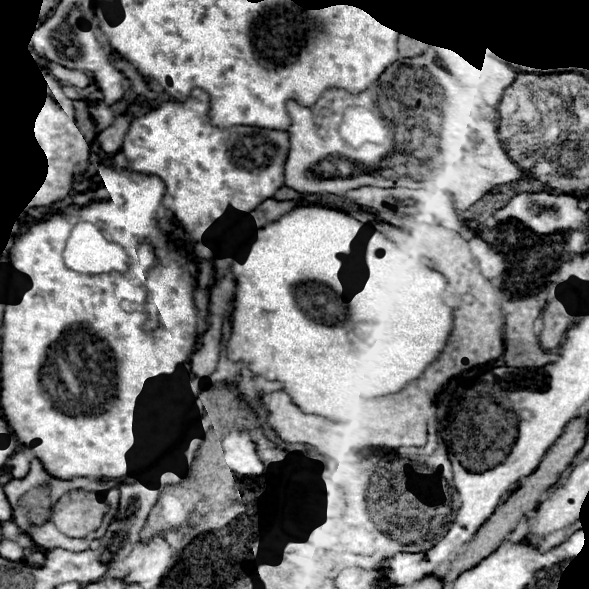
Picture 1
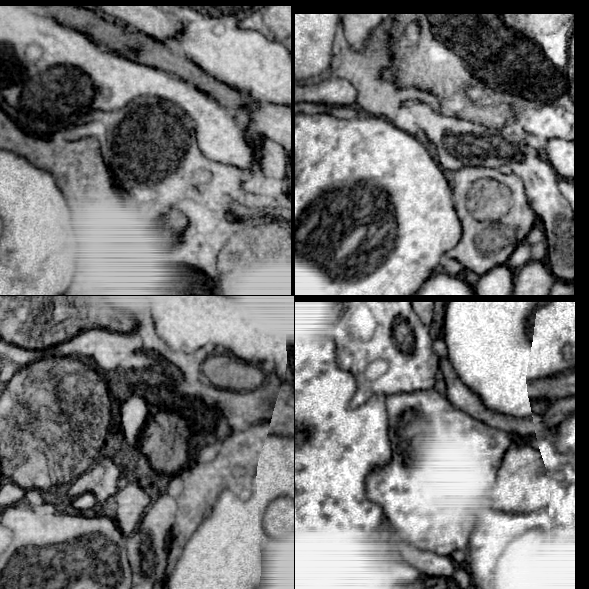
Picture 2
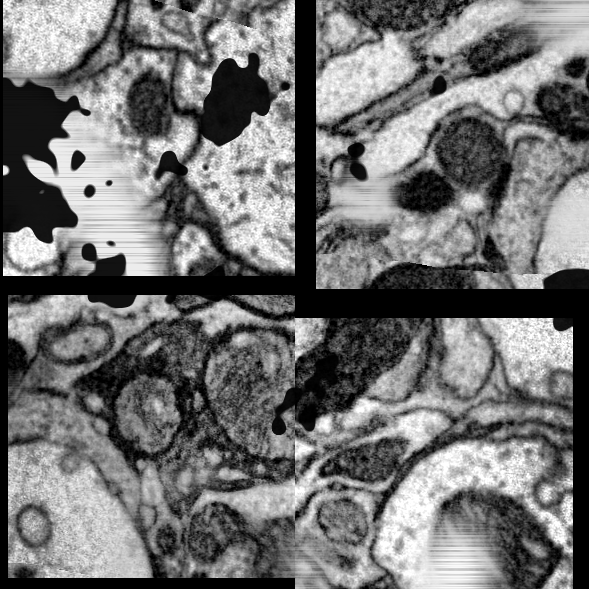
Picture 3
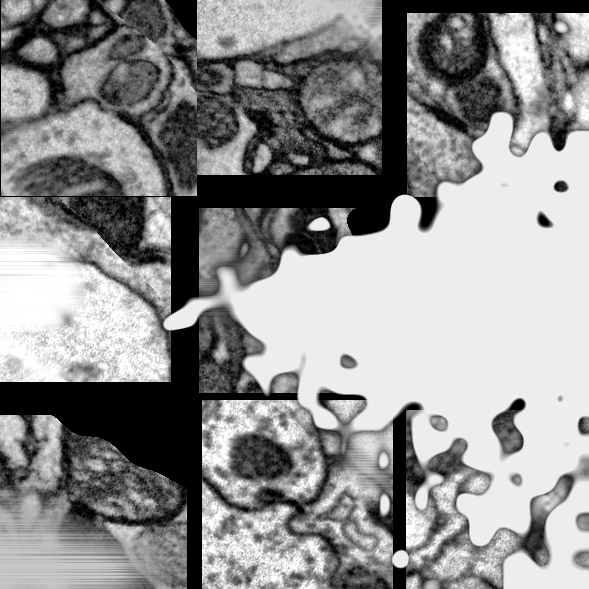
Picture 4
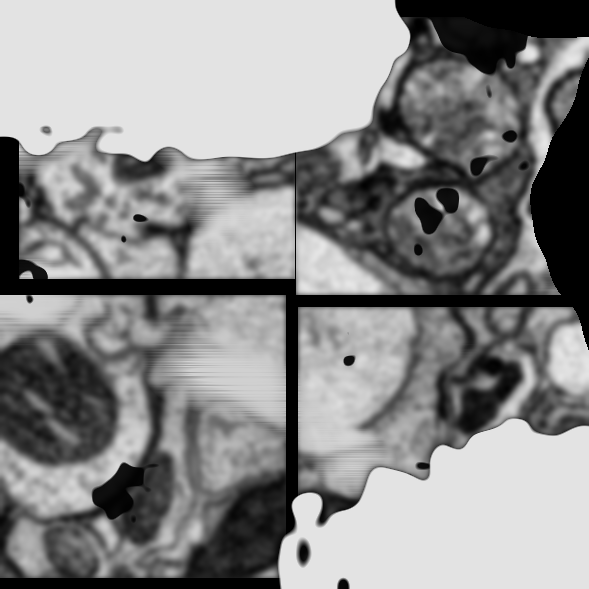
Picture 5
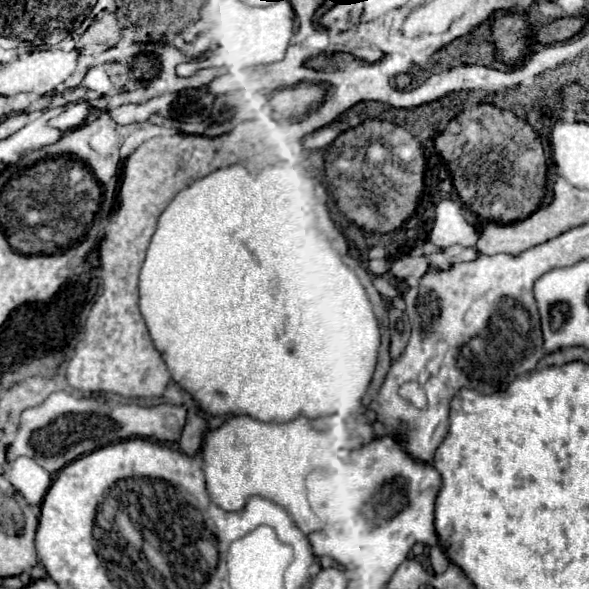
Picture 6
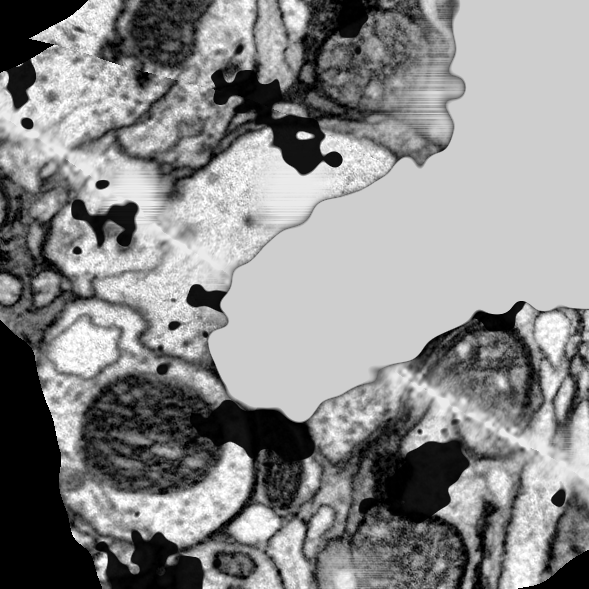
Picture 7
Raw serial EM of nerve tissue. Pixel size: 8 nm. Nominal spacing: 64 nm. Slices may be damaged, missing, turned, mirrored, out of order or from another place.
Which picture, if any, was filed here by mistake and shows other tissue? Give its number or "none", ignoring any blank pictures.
none

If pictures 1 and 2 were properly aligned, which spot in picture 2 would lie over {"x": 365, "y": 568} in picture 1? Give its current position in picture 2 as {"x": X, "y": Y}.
{"x": 226, "y": 168}

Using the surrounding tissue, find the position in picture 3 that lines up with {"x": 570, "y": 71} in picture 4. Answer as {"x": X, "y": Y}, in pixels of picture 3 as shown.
{"x": 413, "y": 75}

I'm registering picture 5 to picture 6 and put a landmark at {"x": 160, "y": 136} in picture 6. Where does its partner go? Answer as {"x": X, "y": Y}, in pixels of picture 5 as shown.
{"x": 441, "y": 437}

